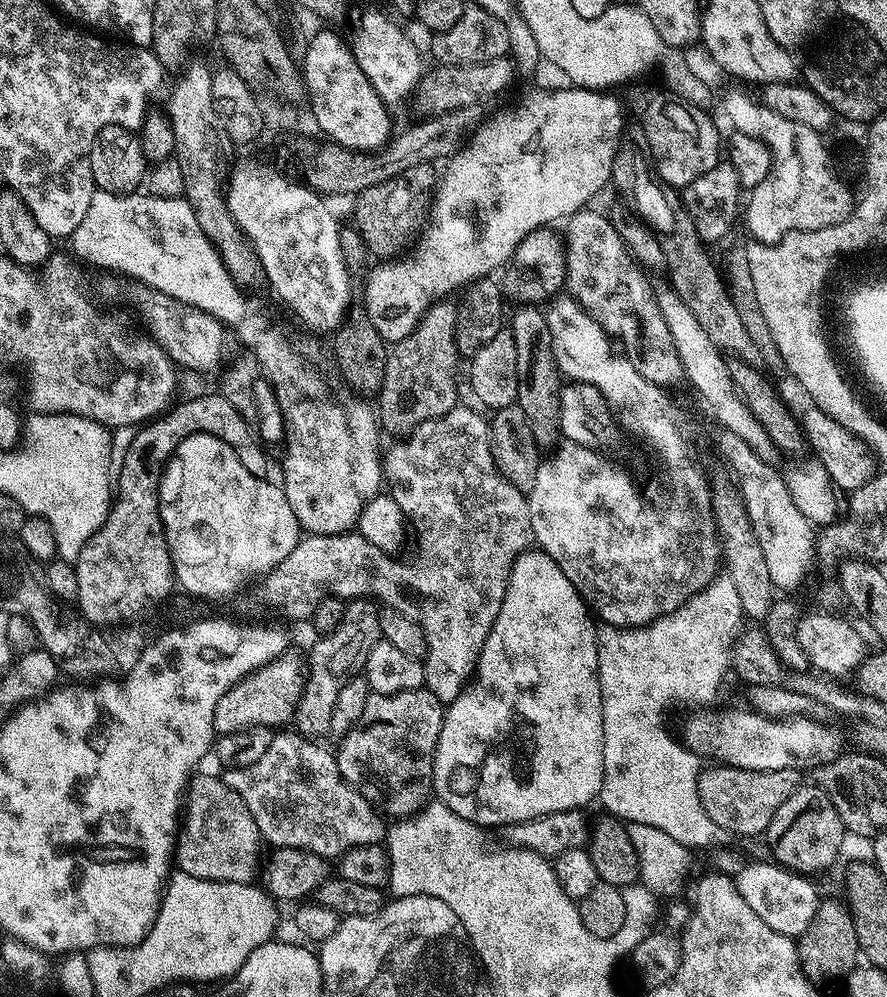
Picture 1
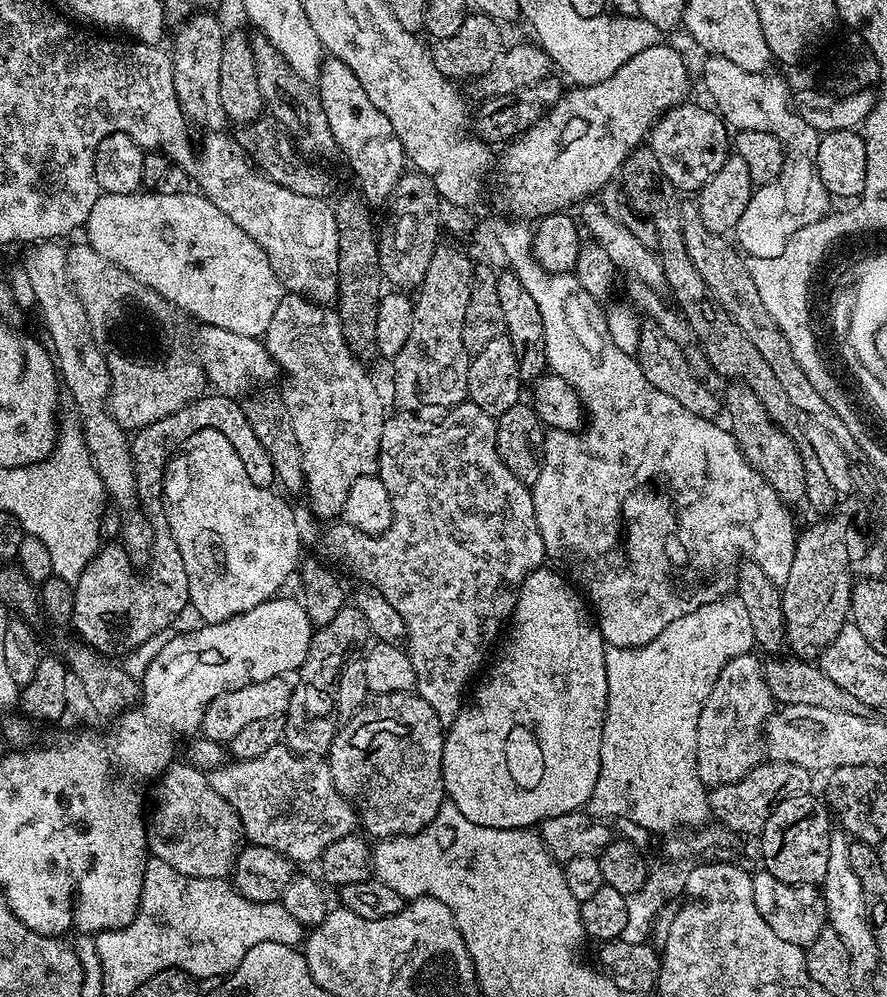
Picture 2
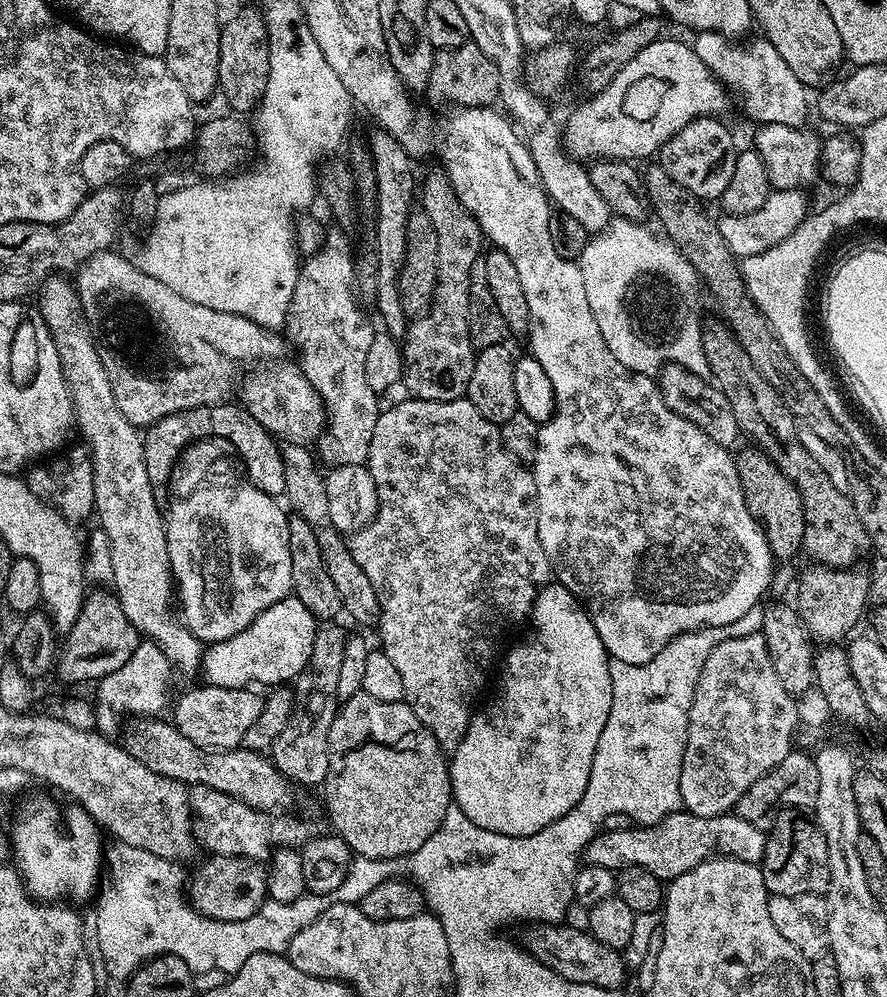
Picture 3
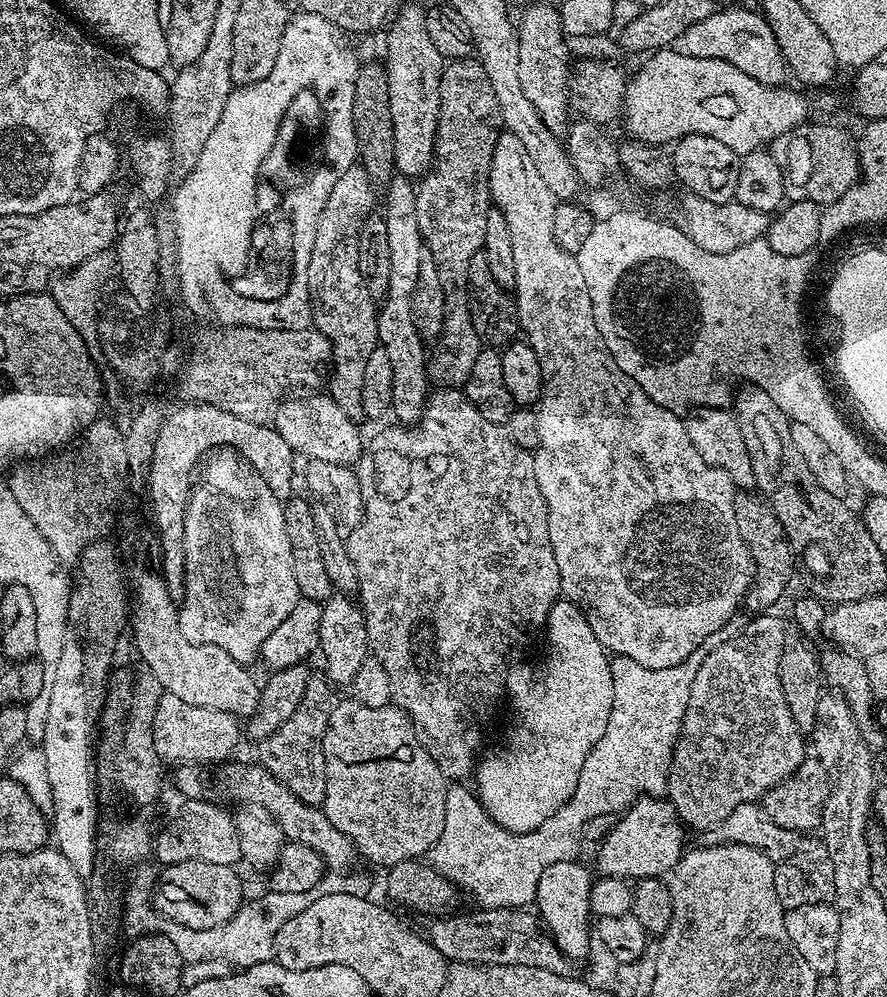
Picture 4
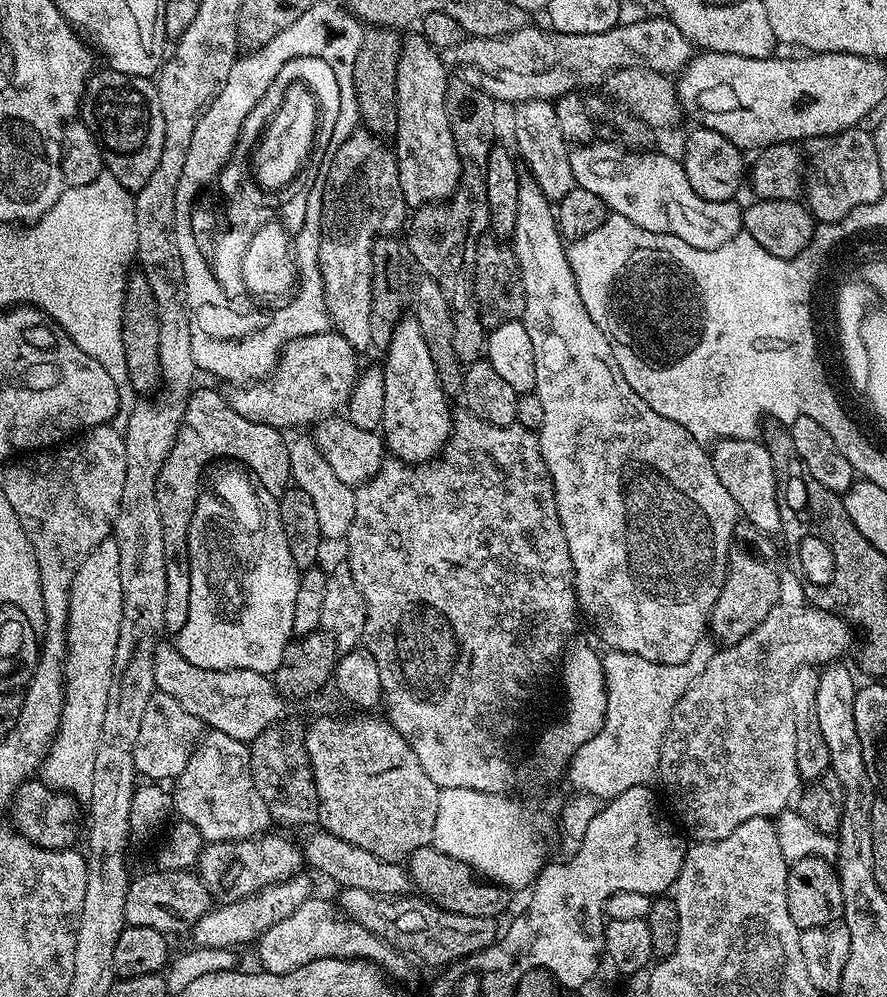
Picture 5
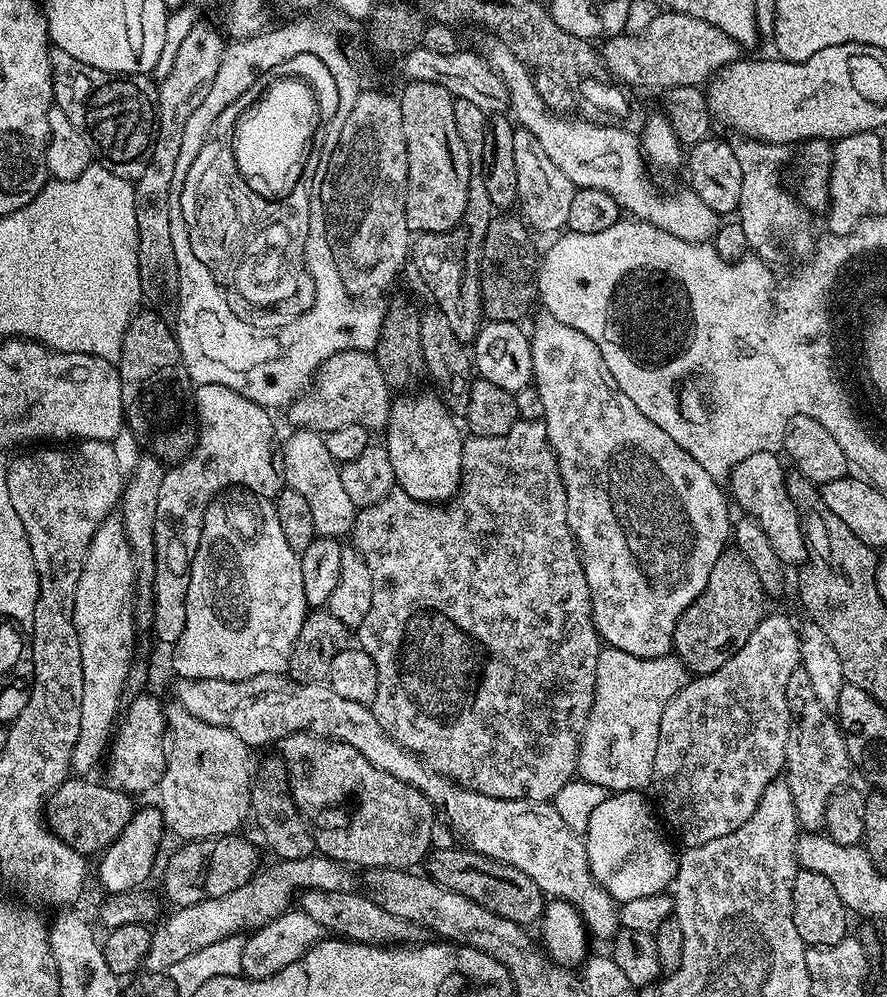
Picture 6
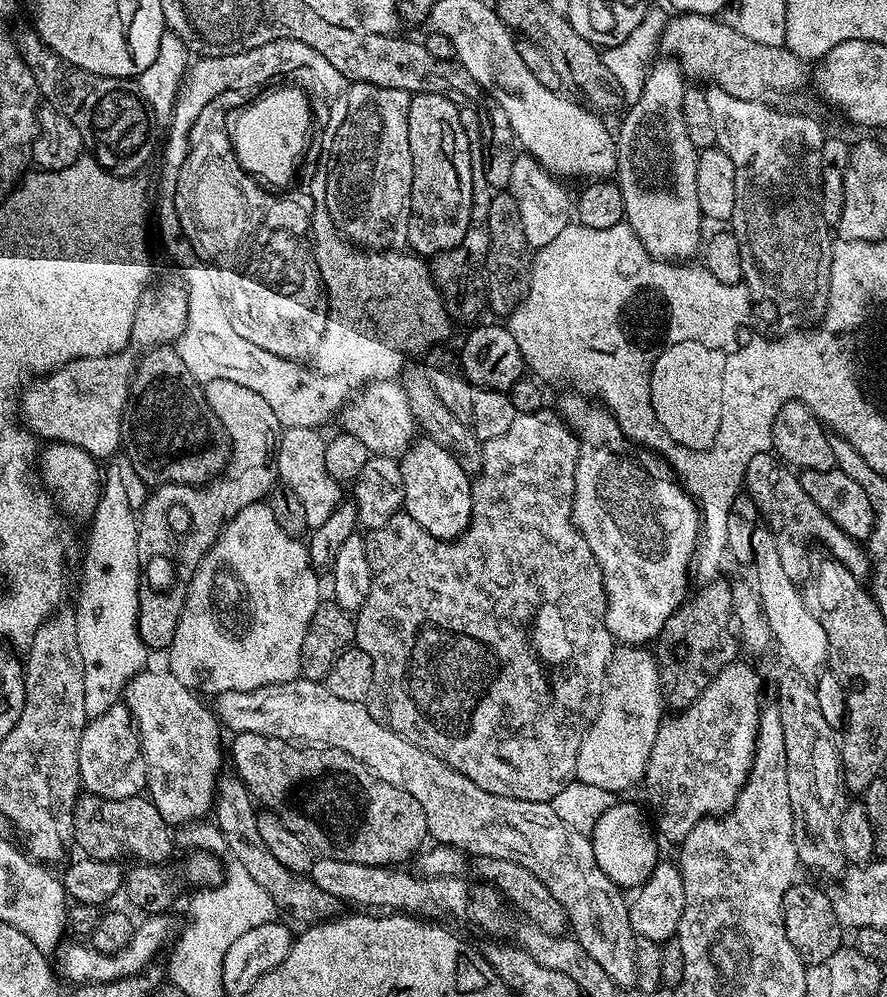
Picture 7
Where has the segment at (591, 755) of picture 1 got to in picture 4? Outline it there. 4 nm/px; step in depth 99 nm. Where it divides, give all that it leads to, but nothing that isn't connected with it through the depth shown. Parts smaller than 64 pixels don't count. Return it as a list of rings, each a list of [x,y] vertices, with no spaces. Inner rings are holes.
[[[557,600],[548,615],[547,636],[548,649],[541,664],[516,662],[508,669],[506,696],[516,707],[516,733],[497,752],[485,751],[474,769],[474,791],[480,798],[480,805],[507,832],[533,832],[570,802],[574,790],[578,790],[578,774],[582,774],[586,754],[590,754],[590,750],[598,746],[598,738],[606,734],[606,722],[610,722],[614,704],[610,653],[598,642],[598,634],[590,630],[584,611],[568,600]]]

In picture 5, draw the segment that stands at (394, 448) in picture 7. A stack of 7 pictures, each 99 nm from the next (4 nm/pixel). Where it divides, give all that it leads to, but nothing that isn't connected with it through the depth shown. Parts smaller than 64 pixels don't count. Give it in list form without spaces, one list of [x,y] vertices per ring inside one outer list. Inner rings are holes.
[[[329,330],[310,336],[299,336],[284,345],[274,375],[271,377],[272,384],[256,382],[251,386],[236,386],[231,389],[232,393],[227,393],[226,399],[235,412],[242,414],[242,418],[250,422],[258,422],[281,430],[300,428],[303,424],[312,426],[319,421],[335,417],[339,413],[336,411],[339,408],[341,411],[347,405],[358,375],[356,356],[357,349],[352,348],[350,342],[346,342],[346,338],[342,338],[342,334],[338,331]]]

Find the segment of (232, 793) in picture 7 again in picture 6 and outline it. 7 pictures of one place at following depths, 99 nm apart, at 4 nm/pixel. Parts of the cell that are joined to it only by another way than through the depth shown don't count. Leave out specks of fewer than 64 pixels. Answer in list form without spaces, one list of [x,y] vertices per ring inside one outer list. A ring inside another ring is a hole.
[[[320,889],[301,891],[298,896],[298,902],[300,900],[298,908],[299,911],[310,914],[310,918],[314,918],[314,922],[318,922],[318,926],[322,926],[325,933],[336,938],[357,940],[360,944],[404,946],[409,941],[420,942],[425,939],[425,929],[420,925],[412,924],[409,920],[403,920],[390,914],[386,909],[379,908],[371,895],[361,892]]]

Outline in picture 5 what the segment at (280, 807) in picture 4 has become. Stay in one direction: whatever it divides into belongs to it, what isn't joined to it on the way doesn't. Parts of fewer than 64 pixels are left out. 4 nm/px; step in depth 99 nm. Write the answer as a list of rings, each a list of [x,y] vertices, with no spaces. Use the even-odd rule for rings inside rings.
[[[323,830],[312,831],[307,833],[309,836],[302,843],[304,859],[309,865],[313,864],[326,879],[333,880],[336,886],[366,890],[381,898],[395,898],[409,891],[408,869],[403,863],[379,860],[374,854],[370,854],[370,850],[362,850],[362,846],[354,846]]]

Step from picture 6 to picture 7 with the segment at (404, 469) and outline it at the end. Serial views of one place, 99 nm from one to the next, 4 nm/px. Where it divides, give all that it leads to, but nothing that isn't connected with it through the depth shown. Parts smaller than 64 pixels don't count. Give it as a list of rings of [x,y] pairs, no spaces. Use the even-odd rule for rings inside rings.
[[[420,438],[413,442],[399,457],[404,491],[403,511],[426,534],[434,534],[439,540],[456,540],[468,529],[472,517],[472,480],[458,466],[454,454],[450,454],[433,440]]]

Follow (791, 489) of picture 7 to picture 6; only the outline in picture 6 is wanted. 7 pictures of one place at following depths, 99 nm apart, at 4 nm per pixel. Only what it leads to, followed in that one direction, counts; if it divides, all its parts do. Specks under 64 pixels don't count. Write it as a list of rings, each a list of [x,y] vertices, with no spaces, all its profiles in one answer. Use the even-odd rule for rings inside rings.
[[[775,452],[750,454],[750,458],[742,458],[742,462],[734,466],[732,475],[727,477],[726,484],[735,507],[737,504],[745,517],[751,517],[762,528],[782,564],[791,566],[791,564],[802,563],[804,555],[809,555],[810,549],[804,539],[800,512],[788,493],[786,471],[784,472],[779,459],[781,460],[781,457]]]

